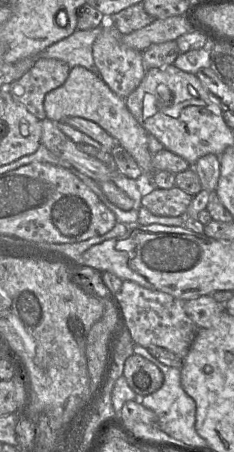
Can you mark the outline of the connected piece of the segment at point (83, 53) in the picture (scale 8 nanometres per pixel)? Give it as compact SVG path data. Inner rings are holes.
M100 25L89 30L76 30L72 35L64 38L40 54L40 58L53 58L61 60L70 68L81 66L100 77L100 73L93 60L92 46L102 32Z

